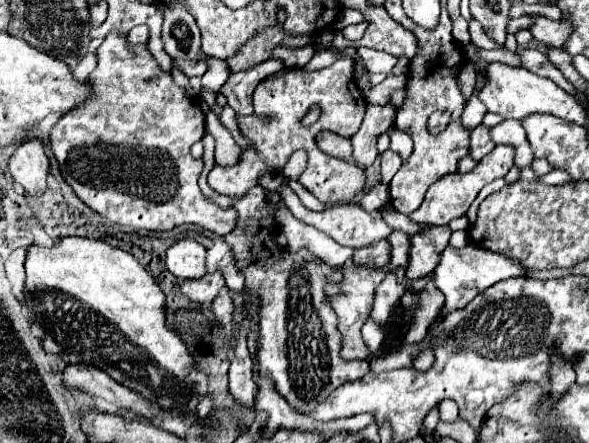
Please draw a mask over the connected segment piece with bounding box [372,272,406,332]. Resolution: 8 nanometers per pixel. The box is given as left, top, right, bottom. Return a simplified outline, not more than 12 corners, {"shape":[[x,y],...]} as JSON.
{"shape":[[388,272],[374,296],[372,316],[386,328],[404,286]]}

